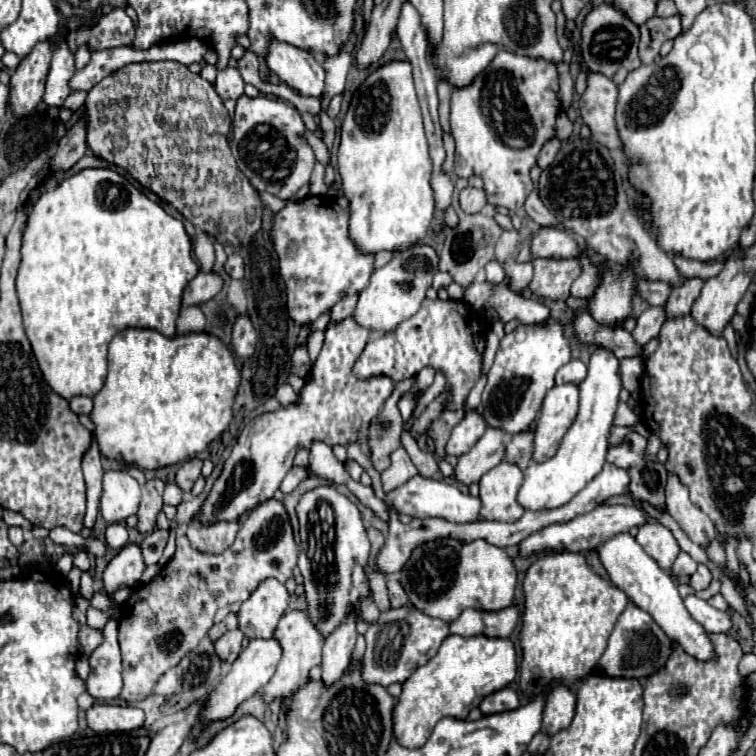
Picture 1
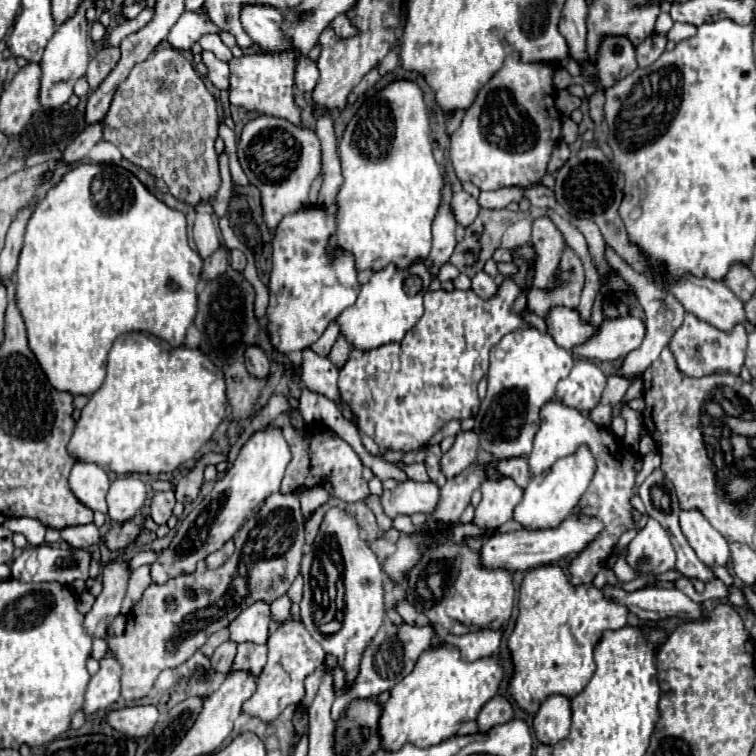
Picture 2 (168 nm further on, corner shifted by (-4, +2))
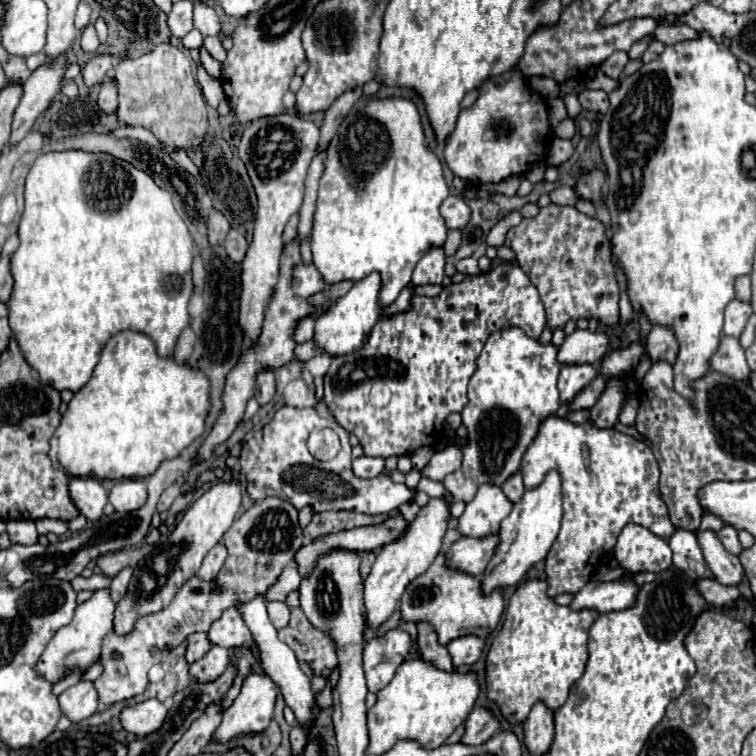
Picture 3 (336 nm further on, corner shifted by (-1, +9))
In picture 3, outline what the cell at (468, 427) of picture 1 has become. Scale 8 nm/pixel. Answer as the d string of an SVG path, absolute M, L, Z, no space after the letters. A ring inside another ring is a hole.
M449 445L447 449L437 451L431 457L431 461L421 469L421 475L433 481L443 481L445 475L457 471L459 467L461 467L461 449L457 449L455 445Z

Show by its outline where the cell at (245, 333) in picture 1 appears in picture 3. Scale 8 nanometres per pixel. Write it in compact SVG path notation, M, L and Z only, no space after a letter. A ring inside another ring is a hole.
M263 371L257 375L257 393L255 399L259 401L259 405L267 405L275 395L275 375L271 371Z

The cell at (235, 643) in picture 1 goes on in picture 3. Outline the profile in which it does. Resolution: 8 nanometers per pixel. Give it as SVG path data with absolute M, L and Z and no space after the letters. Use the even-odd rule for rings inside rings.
M213 645L205 657L189 667L189 675L201 683L215 681L227 669L227 649Z

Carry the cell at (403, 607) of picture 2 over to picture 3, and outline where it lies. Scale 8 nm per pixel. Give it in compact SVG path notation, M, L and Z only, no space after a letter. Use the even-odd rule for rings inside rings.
M417 623L417 629L419 629L417 645L419 645L421 659L435 665L441 671L453 671L455 667L451 663L451 657L449 657L447 649L443 645L439 645L435 629L431 625L427 625L427 623Z

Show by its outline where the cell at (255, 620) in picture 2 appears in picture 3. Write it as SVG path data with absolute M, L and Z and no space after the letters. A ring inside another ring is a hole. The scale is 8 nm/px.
M229 607L223 611L223 615L213 621L211 629L207 631L207 637L213 645L219 647L251 647L253 645L253 637L243 621L243 617L239 615L237 607Z

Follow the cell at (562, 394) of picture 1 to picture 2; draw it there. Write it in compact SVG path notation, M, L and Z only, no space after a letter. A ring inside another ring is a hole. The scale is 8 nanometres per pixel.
M552 398L550 402L546 402L542 406L540 420L542 420L542 424L540 424L540 430L536 432L534 448L528 454L528 466L534 476L548 470L558 458L570 456L580 444L588 444L592 448L592 454L596 456L598 470L594 474L592 486L588 486L588 490L580 498L576 514L588 512L590 516L600 518L604 522L604 532L596 538L596 544L588 544L588 548L584 548L584 552L580 552L580 556L574 558L570 564L572 584L586 584L586 582L592 582L594 576L598 574L598 570L604 566L604 562L612 554L614 546L618 544L618 538L626 530L636 526L636 522L632 522L632 518L630 518L630 510L632 510L630 496L632 496L632 488L634 488L636 468L642 466L642 458L638 454L634 456L624 446L624 442L620 446L620 442L616 440L616 436L612 432L596 426L590 418L584 418L576 408L562 404L558 398Z

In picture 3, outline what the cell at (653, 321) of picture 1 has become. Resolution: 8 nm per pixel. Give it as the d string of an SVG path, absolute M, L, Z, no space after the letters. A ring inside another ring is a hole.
M589 329L573 331L559 347L557 361L565 365L597 363L609 351L609 337L605 333L591 333Z

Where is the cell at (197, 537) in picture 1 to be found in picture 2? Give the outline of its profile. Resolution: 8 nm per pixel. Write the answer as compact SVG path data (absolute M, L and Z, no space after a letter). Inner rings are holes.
M216 550L216 552L212 552L212 554L206 558L206 564L208 564L210 568L218 568L220 564L224 564L224 562L232 556L232 552L234 552L234 550Z

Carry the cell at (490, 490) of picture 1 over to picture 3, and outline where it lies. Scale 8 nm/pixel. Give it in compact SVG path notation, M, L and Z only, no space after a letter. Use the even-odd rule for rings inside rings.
M481 485L475 499L467 503L463 515L459 517L457 531L465 537L483 539L499 531L501 521L511 513L511 503L501 493L501 487Z

